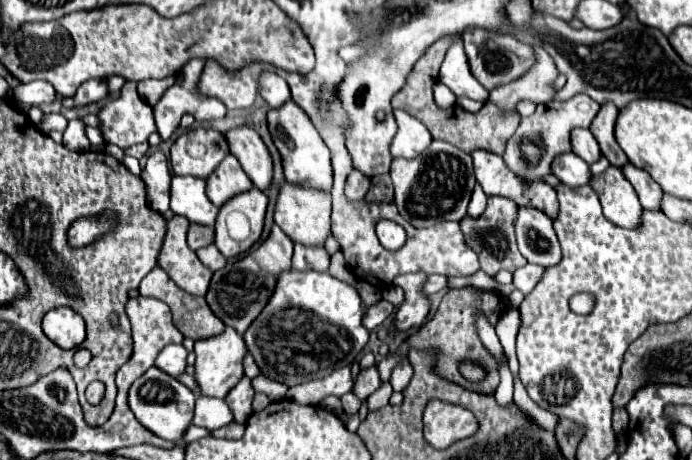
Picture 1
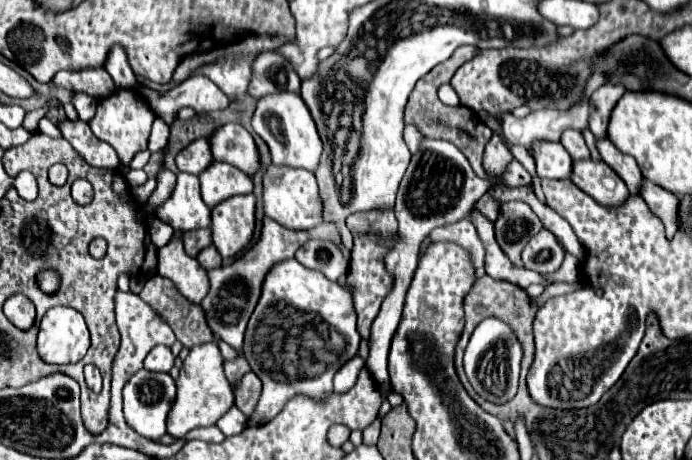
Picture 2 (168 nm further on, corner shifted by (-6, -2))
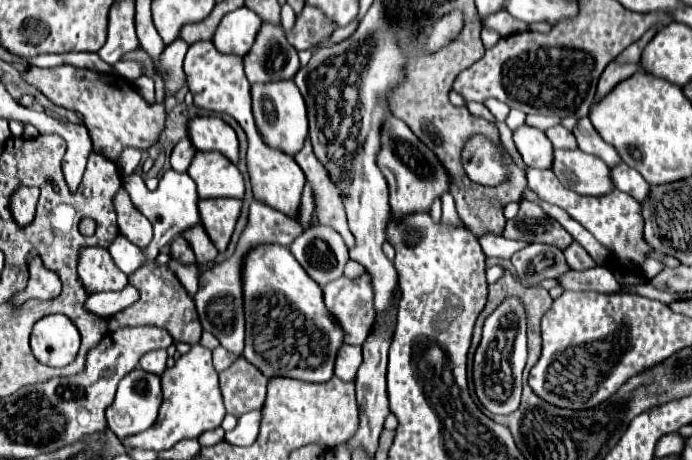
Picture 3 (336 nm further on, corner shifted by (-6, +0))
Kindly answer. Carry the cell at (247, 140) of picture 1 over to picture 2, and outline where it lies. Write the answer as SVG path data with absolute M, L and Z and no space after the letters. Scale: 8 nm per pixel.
M223 124L209 136L215 160L229 162L249 176L259 168L259 152L251 134L241 124Z

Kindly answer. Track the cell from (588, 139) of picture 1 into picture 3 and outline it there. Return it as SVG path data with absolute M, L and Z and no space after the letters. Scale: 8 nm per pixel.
M553 126L545 134L553 142L555 148L567 148L567 150L575 150L577 148L577 140L575 140L573 132L563 128L563 126Z

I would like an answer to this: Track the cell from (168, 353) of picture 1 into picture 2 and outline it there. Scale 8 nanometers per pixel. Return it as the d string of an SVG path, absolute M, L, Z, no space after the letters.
M157 346L143 360L143 368L151 370L151 372L169 372L173 368L173 362L175 362L175 356L171 354L171 348Z

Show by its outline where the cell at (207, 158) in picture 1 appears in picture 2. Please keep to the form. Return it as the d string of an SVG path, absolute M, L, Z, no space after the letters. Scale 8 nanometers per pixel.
M205 138L189 144L175 158L179 172L189 172L189 174L201 174L211 162L213 162L211 146L209 146L209 140L205 140Z

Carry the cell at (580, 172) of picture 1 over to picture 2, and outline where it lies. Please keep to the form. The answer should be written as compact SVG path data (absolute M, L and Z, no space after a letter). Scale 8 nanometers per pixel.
M537 140L533 144L531 152L535 166L537 166L537 176L539 178L571 178L571 156L561 148L561 144L547 142L547 140Z

